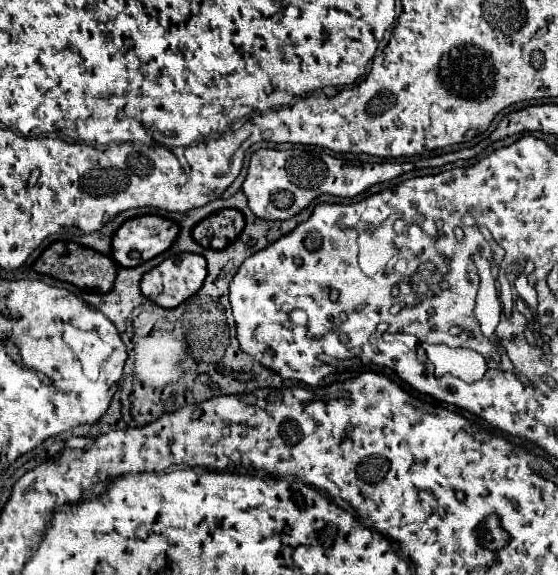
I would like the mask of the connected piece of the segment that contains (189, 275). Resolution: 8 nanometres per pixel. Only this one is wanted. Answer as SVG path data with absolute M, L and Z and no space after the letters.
M183 252L167 258L141 278L141 292L161 308L175 308L193 296L207 276L207 262L201 254Z

